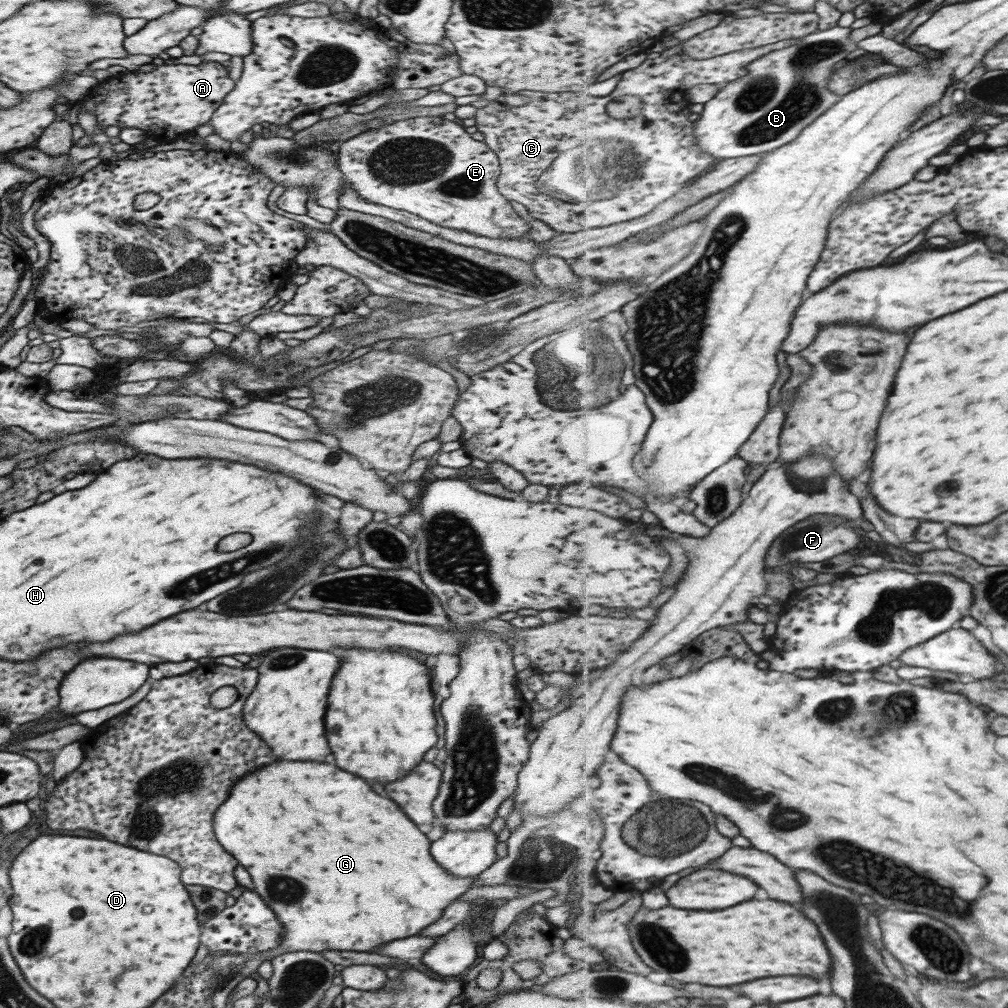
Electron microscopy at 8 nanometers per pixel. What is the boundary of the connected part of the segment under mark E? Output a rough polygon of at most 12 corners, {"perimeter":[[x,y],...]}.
{"perimeter":[[396,120],[338,148],[363,200],[527,237],[498,159],[457,120]]}

